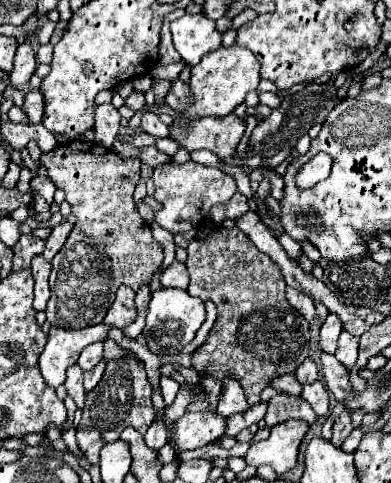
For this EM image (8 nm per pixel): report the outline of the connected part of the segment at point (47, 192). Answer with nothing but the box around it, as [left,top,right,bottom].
[31,177,57,203]

